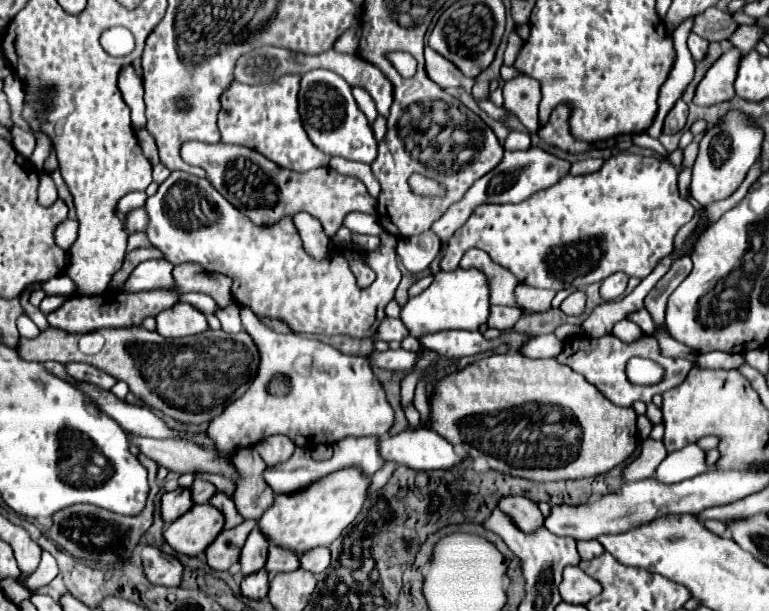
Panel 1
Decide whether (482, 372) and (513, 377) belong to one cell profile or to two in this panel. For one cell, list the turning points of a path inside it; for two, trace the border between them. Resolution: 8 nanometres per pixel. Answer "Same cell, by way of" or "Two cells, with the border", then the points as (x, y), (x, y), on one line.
Same cell, by way of (498, 375)

